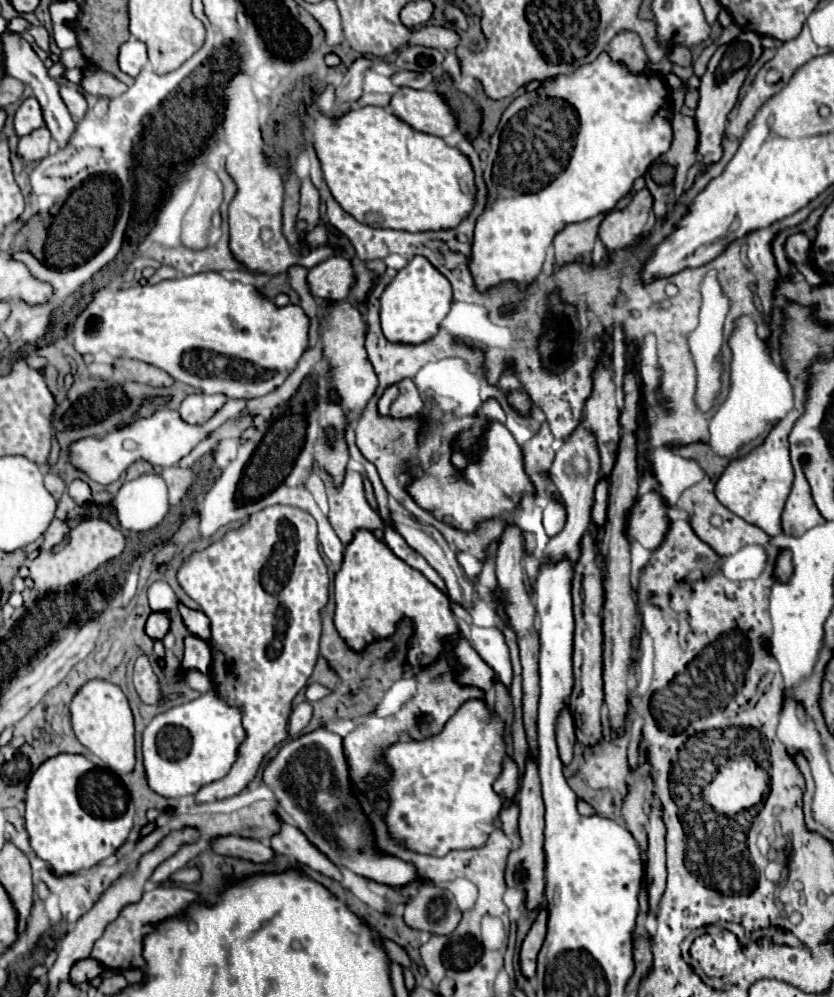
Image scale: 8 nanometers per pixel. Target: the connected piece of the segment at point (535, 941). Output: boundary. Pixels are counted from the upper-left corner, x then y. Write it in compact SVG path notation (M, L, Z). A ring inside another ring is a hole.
M542 908L522 944L522 950L520 950L520 966L522 966L524 976L528 976L528 978L534 976L534 972L536 972L536 956L538 956L544 936L546 936L546 922L548 922L548 910Z

